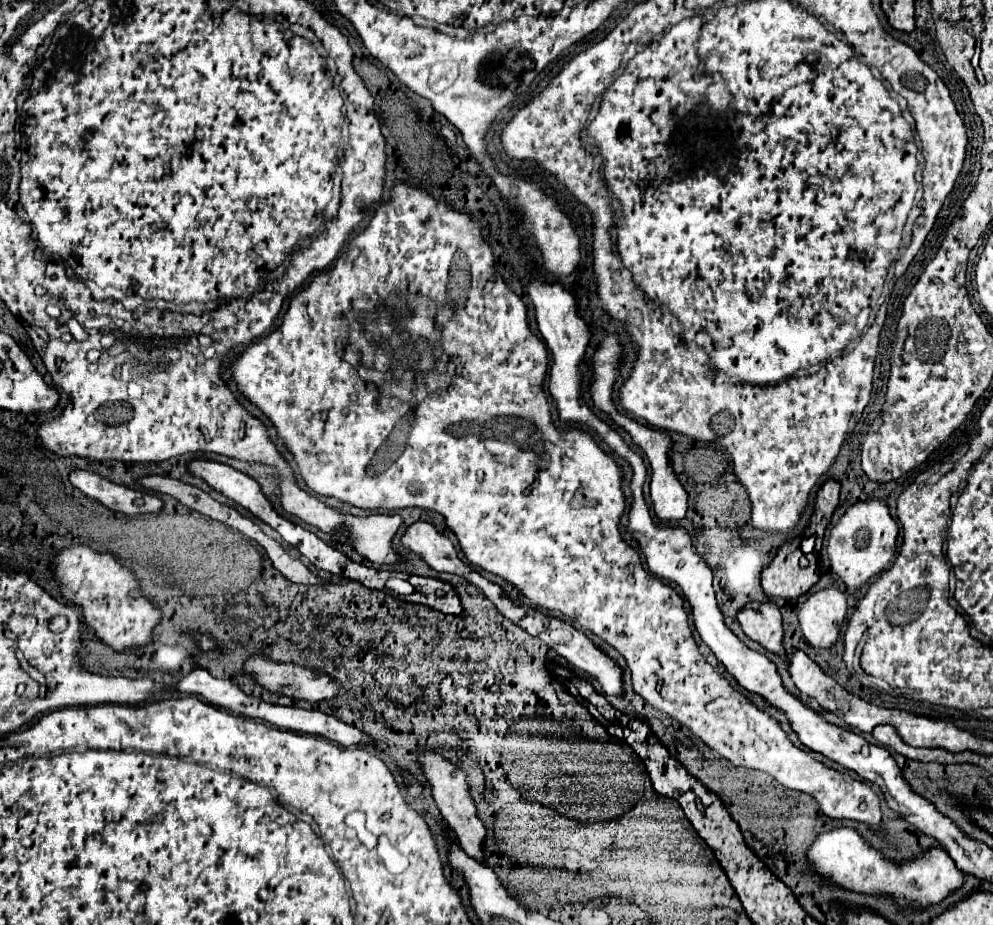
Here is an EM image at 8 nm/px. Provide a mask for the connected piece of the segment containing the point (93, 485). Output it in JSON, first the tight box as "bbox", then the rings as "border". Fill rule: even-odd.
{"bbox":[69,470,163,516],"border":[[[75,470],[75,472],[69,474],[69,480],[87,498],[97,500],[105,508],[109,508],[113,512],[127,514],[127,516],[157,512],[163,506],[161,498],[155,496],[155,494],[147,494],[147,492],[141,492],[141,490],[131,490],[131,488],[125,488],[125,486],[113,484],[113,482],[93,474],[93,472]]]}

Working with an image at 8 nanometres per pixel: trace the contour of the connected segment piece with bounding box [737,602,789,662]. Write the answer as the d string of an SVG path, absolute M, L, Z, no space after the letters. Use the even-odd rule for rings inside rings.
M751 602L737 614L737 618L739 618L743 632L751 640L759 642L763 648L777 654L785 662L789 662L789 656L783 646L785 632L783 632L781 610L773 602L765 602L765 604Z

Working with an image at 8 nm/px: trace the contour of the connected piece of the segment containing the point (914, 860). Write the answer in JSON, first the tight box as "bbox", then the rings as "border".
{"bbox":[807,828,963,906],"border":[[[837,828],[817,836],[815,844],[807,850],[807,858],[811,868],[823,876],[831,876],[839,886],[867,894],[895,894],[899,906],[907,902],[915,902],[917,906],[937,904],[963,884],[963,872],[943,848],[931,846],[905,862],[895,862],[889,860],[883,850],[869,844],[855,828]]]}

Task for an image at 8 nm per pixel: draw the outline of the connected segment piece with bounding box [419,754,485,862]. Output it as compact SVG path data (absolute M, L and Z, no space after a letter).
M421 754L419 762L423 764L423 774L425 774L425 778L427 778L427 782L433 790L435 804L437 804L441 816L445 818L445 822L449 824L449 828L457 834L457 838L461 842L461 848L469 856L483 862L481 844L483 844L483 838L485 838L485 826L475 814L475 804L473 804L473 798L469 796L469 786L467 786L467 780L465 780L465 772L461 772L457 766L453 766L449 760L441 758L439 754Z

